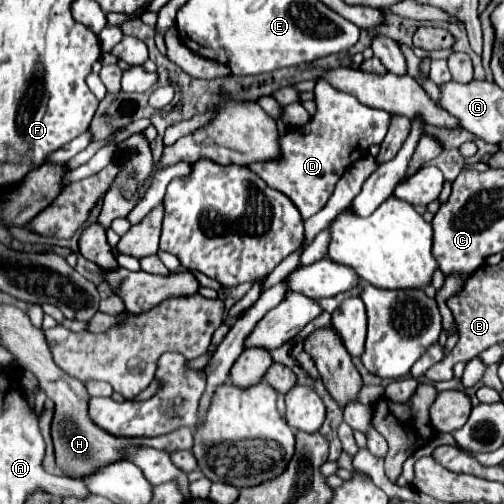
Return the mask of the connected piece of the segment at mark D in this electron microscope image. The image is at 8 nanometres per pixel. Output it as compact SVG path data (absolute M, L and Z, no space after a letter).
M325 79L317 81L315 103L317 113L307 125L297 129L291 127L285 137L279 137L283 151L281 161L249 165L249 169L257 173L269 187L285 193L295 203L303 219L309 219L325 207L343 171L353 161L357 161L373 143L379 145L385 139L391 121L389 113L359 103L355 95L335 89Z

